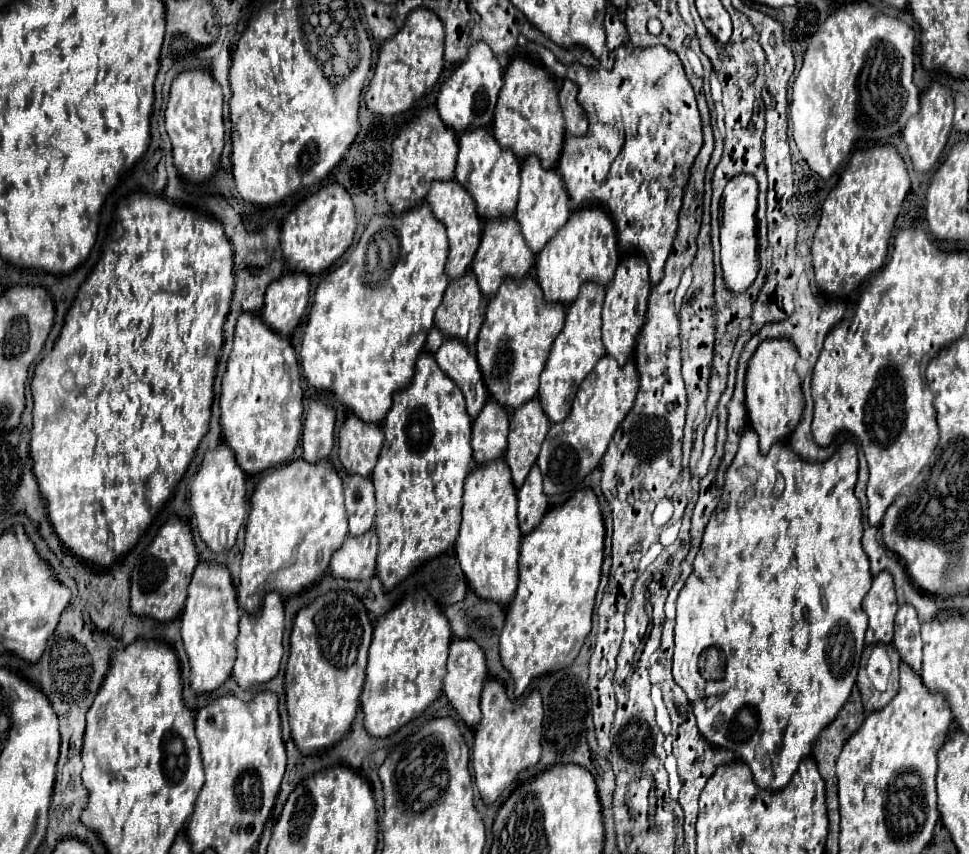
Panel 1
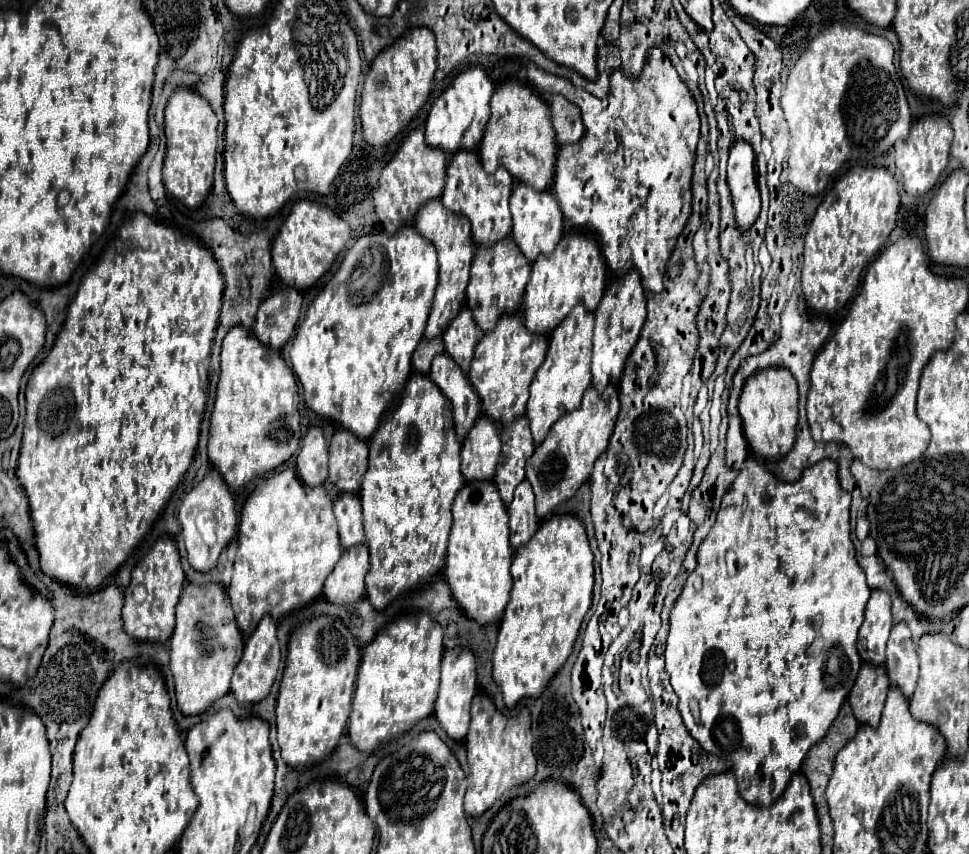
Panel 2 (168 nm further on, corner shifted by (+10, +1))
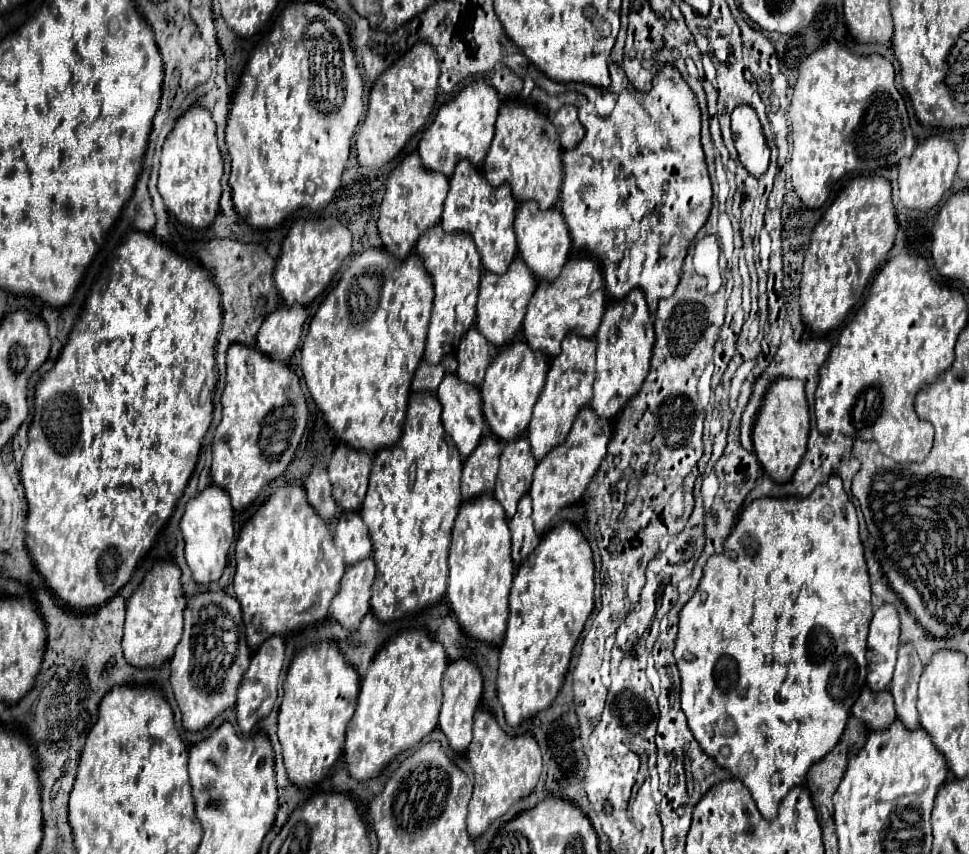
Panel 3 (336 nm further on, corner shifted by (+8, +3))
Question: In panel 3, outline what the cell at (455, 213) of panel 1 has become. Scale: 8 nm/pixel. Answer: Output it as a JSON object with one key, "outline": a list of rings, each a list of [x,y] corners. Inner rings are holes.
{"outline":[[[441,224],[427,228],[427,232],[417,240],[415,246],[417,254],[423,256],[425,268],[433,278],[435,286],[435,300],[431,310],[431,322],[425,342],[425,360],[437,364],[445,354],[453,354],[461,336],[475,324],[475,302],[477,302],[477,288],[481,278],[481,258],[467,232],[443,232]]]}

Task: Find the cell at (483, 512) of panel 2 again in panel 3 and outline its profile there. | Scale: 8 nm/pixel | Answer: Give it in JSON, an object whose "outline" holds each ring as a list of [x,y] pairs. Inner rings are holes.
{"outline":[[[479,494],[463,500],[449,552],[449,586],[447,600],[461,628],[483,642],[501,644],[509,618],[509,590],[515,574],[511,560],[511,532],[503,506],[493,494]]]}

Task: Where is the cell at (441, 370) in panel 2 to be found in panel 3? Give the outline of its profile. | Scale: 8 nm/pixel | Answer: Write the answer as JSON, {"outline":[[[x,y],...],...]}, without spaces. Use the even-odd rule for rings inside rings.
{"outline":[[[445,374],[439,388],[437,388],[437,398],[443,406],[443,428],[445,432],[453,438],[455,446],[461,452],[461,458],[465,460],[473,448],[479,444],[483,432],[485,432],[485,420],[483,420],[483,412],[481,412],[481,392],[479,388],[473,388],[471,384],[465,384],[457,378],[457,374]]]}

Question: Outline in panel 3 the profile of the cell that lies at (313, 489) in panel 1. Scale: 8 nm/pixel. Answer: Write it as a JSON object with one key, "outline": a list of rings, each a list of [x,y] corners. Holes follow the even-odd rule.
{"outline":[[[293,484],[281,486],[273,494],[269,494],[257,508],[257,512],[243,524],[235,542],[235,558],[237,568],[233,590],[243,610],[243,624],[251,650],[257,650],[259,644],[273,634],[285,636],[297,628],[325,620],[329,604],[337,594],[339,582],[347,568],[347,564],[343,564],[343,554],[333,544],[329,524],[315,512],[315,508],[311,508],[307,492],[303,492],[301,486]]]}

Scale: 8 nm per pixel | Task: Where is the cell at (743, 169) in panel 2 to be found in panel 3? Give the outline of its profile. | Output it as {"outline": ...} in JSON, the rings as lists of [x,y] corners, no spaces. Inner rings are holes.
{"outline":[[[737,106],[731,114],[731,130],[743,168],[753,178],[761,178],[769,166],[769,146],[755,110],[751,106]]]}

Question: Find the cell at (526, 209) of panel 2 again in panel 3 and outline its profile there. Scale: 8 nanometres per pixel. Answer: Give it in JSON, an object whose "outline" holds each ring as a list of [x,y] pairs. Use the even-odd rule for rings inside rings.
{"outline":[[[525,200],[525,202],[521,202],[521,206],[515,212],[515,234],[517,234],[519,256],[531,268],[531,272],[537,278],[553,280],[561,272],[561,268],[567,262],[569,252],[571,252],[571,236],[567,232],[567,224],[565,224],[561,212],[555,208],[541,210],[535,200]]]}

